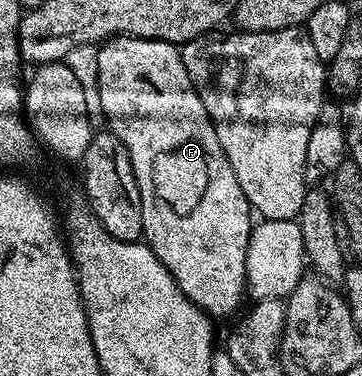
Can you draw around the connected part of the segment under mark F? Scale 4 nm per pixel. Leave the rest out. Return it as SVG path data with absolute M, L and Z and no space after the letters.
M116 35L104 42L99 47L97 57L97 73L99 82L97 90L97 107L107 114L110 131L125 145L129 153L129 161L133 165L133 177L137 181L137 189L141 193L141 221L143 222L142 242L146 243L149 249L169 269L173 281L189 297L193 305L197 305L202 311L212 317L218 315L231 315L239 307L243 295L245 299L245 288L247 285L247 250L251 240L251 228L253 226L253 212L245 193L241 193L241 185L237 185L237 176L233 173L233 165L229 165L229 157L225 157L225 149L221 149L221 141L217 141L217 133L213 129L213 121L209 113L205 113L205 105L197 93L197 89L191 80L191 74L185 69L180 48L173 43L157 41L156 39L138 39L132 35Z

